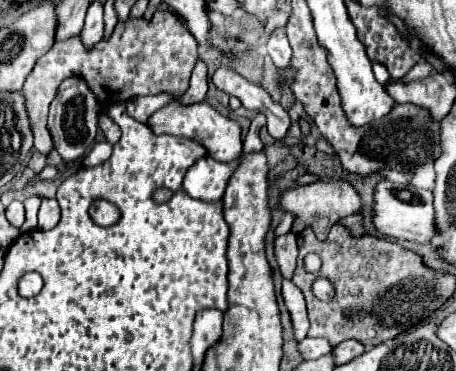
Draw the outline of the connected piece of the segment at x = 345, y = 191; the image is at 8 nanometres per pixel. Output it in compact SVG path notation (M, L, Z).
M329 178L329 180L317 180L307 186L297 186L289 192L285 192L281 198L281 206L285 212L295 214L295 224L293 224L295 234L299 234L305 228L313 228L313 232L325 240L329 234L329 228L333 224L337 224L341 218L353 216L361 210L361 196L355 192L355 188L347 180Z

